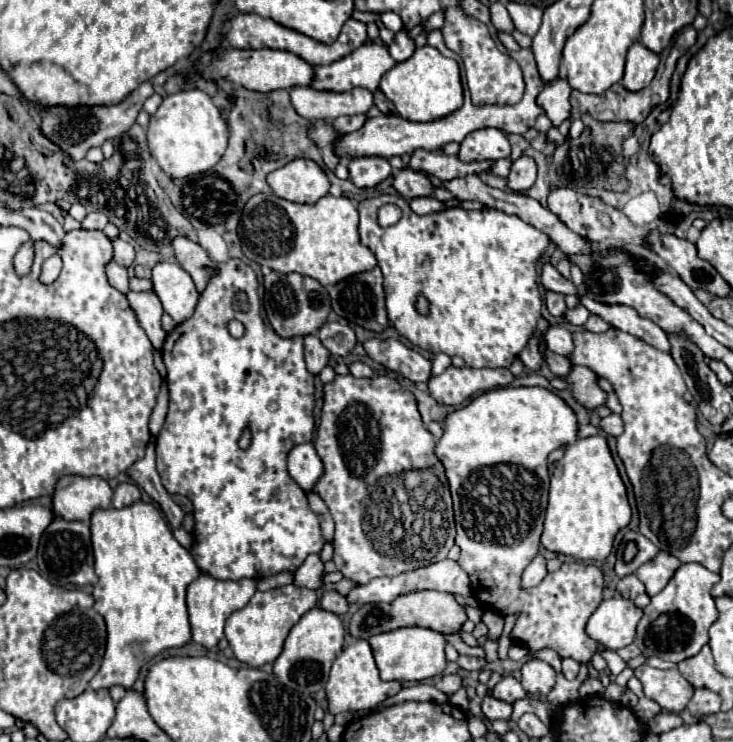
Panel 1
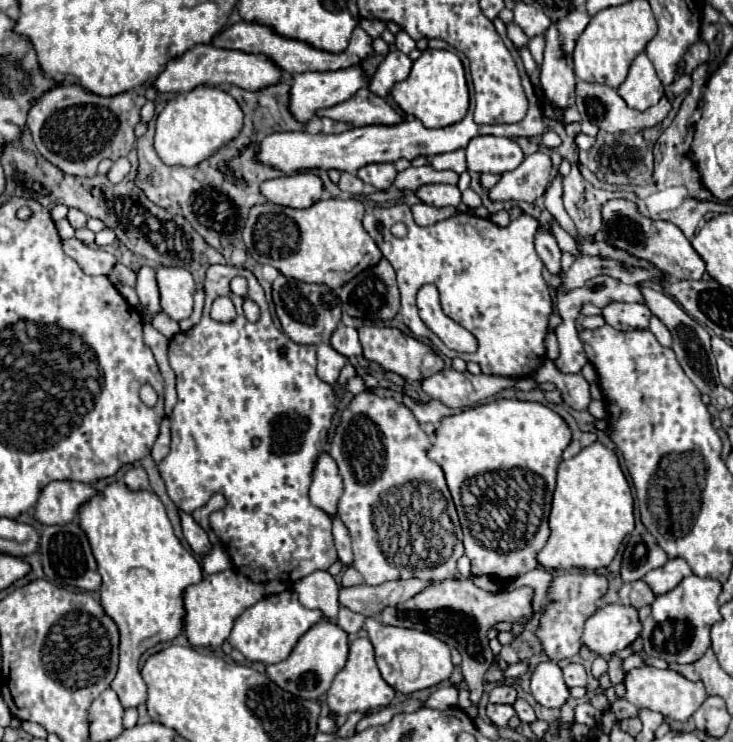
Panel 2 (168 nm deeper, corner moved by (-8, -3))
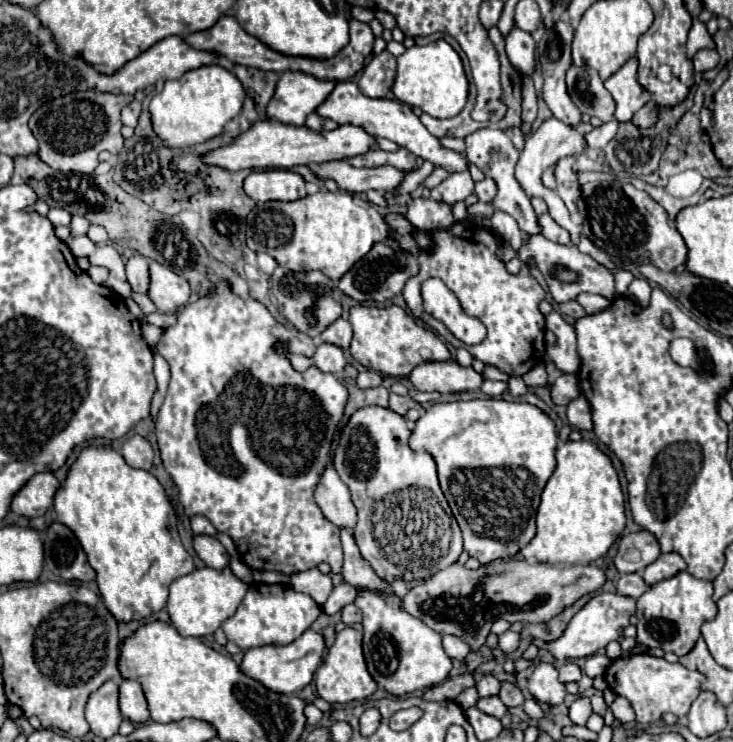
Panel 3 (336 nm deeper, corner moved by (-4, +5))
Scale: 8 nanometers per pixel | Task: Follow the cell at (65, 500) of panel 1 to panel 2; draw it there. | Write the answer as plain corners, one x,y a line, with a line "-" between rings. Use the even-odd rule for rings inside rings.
64,480
64,482
50,482
36,504
36,520
40,524
68,524
76,520
78,508
84,506
90,498
98,494
96,488
84,482
76,480

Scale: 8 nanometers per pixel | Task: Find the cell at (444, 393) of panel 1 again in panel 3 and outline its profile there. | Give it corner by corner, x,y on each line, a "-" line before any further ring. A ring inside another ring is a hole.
456,360
422,362
410,372
410,382
420,392
462,392
476,390
484,378
474,368
464,368

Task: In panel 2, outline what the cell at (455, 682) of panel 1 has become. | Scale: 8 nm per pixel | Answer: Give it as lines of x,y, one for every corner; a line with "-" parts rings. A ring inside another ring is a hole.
450,684
450,686
438,688
434,694
430,694
430,698
424,704
428,708
438,708
438,710
446,710
448,706
456,706
458,704
458,686

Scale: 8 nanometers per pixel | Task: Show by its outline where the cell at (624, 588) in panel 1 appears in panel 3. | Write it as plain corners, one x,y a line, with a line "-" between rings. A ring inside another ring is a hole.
622,574
618,580
618,594
640,598
648,590
648,584
642,580
640,574

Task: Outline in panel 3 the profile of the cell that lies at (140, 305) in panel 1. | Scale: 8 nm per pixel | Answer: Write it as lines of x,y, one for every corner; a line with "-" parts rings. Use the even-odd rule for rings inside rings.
132,256
126,262
126,278
128,278
130,286
132,286
132,292
146,294
148,292
148,282
150,282
148,260
144,256

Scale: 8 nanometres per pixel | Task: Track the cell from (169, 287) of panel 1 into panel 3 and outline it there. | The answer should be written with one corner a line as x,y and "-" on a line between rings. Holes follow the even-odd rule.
150,262
148,296
160,312
174,312
188,302
190,286
184,278
174,274
170,268
158,262

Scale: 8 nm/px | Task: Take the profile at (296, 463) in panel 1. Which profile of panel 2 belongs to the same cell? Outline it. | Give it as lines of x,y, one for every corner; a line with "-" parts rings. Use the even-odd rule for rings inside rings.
320,452
312,470
310,484
310,500
314,506
324,510
326,514
336,514
336,502
342,494
342,478
334,458
328,452

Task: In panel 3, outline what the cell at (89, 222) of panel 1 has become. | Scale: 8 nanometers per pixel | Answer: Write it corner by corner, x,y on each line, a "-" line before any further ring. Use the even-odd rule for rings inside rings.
72,216
72,222
70,222
70,232
72,232
74,236
78,236
78,234
86,234
86,232
88,232
88,226
90,226
90,222
88,222
86,218

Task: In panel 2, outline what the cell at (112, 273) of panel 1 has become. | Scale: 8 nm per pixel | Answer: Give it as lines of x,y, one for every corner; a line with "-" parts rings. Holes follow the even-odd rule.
78,238
62,240
62,248
90,276
110,274
114,270
114,266
116,266
116,258
112,254
108,254
108,252
104,252
100,248
90,248
90,246
82,244

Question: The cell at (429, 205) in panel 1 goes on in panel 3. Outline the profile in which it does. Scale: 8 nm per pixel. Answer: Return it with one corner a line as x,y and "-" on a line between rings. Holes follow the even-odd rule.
414,198
406,212
408,222
424,232
434,230
448,230
454,224
452,208
444,202
426,200
426,198

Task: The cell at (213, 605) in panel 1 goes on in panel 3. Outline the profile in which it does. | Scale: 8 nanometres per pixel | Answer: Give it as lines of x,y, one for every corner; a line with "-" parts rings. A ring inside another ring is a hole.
204,566
200,570
194,570
188,576
178,578
176,582
172,582
170,596
166,602
170,622
182,636
200,638
200,636
214,634
214,630
220,628
222,622
236,612
236,608
240,606
246,592
248,592
248,584
240,582
240,578
236,578
230,568
214,570
214,568

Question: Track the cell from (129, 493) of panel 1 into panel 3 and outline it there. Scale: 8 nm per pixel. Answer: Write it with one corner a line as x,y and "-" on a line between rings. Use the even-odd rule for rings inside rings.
134,434
130,436
124,446
122,446
122,456
124,460
130,464
130,466
136,466
136,468
142,468
142,470
150,470
152,468
152,458
154,458
154,450
150,446
150,442
140,436
140,434

